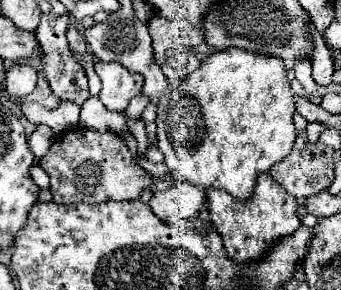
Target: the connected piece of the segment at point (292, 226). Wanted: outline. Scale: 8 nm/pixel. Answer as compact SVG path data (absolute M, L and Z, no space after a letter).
M260 174L258 184L254 188L254 194L248 202L238 202L224 190L206 190L208 198L208 212L210 220L214 222L218 234L222 236L224 248L232 264L248 264L248 262L260 262L268 254L272 246L276 246L282 238L290 236L300 228L300 220L296 216L296 198L284 192L278 182L270 174Z

